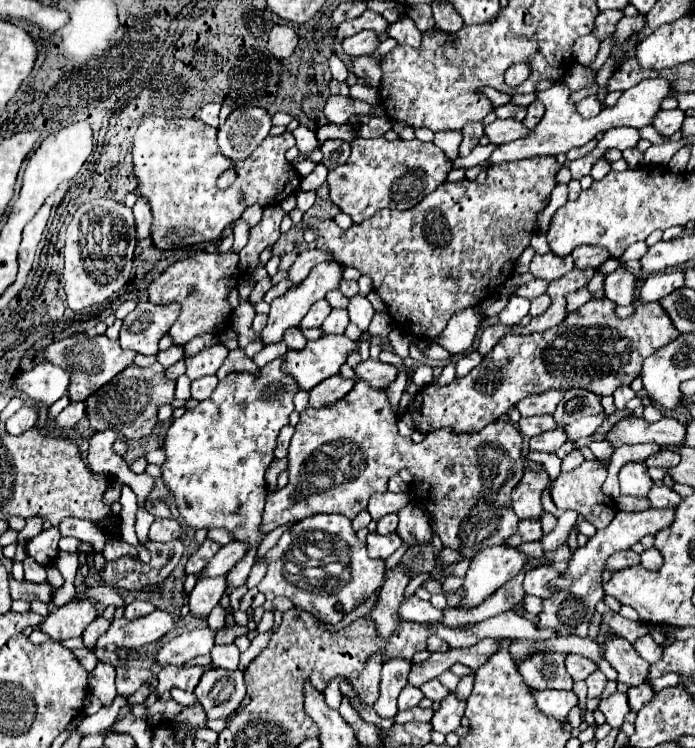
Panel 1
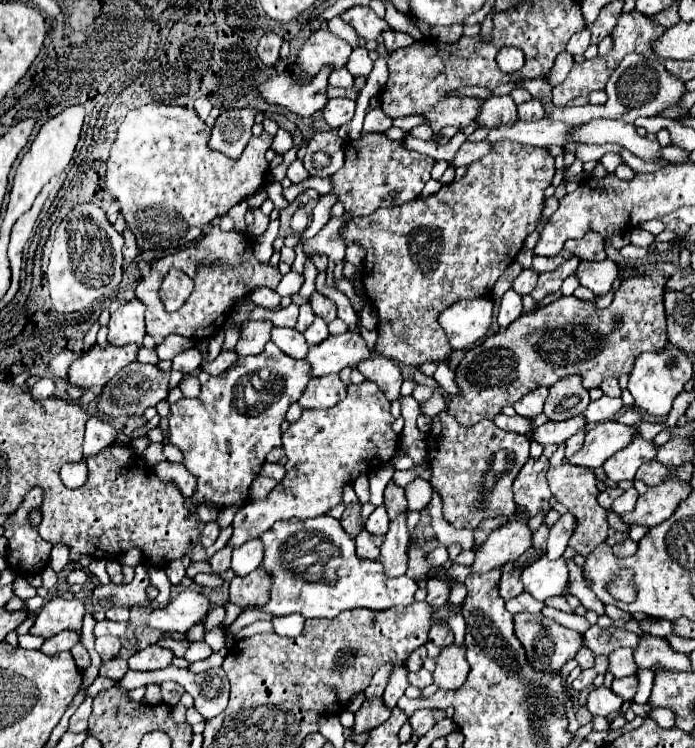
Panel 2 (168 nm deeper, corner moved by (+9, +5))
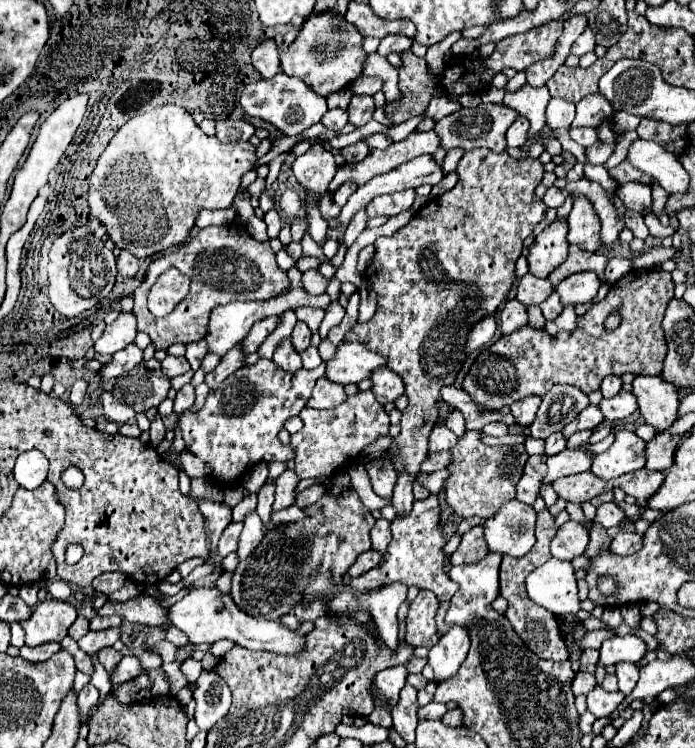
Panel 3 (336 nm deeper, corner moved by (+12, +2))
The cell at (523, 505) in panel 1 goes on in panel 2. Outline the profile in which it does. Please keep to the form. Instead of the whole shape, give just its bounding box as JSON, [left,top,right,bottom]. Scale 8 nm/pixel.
[513,457,551,521]

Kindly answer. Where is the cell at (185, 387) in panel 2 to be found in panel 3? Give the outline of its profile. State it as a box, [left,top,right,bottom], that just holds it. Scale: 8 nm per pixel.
[174,384,194,414]

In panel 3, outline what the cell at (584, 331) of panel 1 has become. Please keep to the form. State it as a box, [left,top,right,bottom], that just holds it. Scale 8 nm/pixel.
[464,270,674,410]

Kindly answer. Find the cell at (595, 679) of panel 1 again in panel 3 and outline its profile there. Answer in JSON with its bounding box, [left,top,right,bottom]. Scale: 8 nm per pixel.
[572,672,596,696]

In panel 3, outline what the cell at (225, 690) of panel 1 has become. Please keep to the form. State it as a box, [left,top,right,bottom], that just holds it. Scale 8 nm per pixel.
[194,672,232,732]

